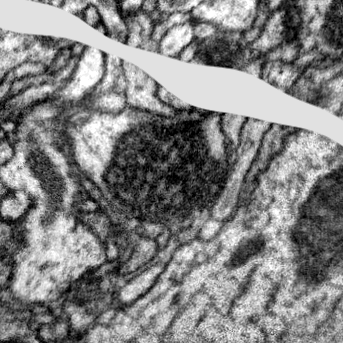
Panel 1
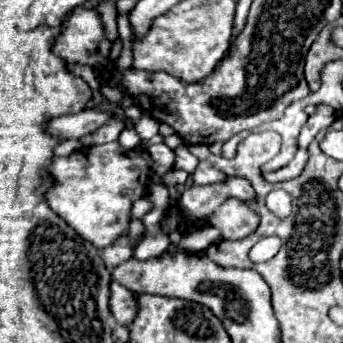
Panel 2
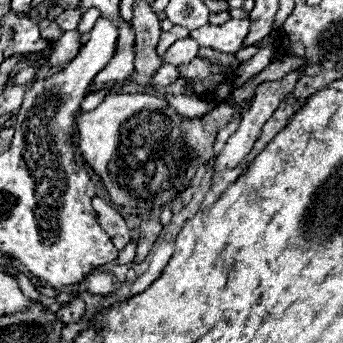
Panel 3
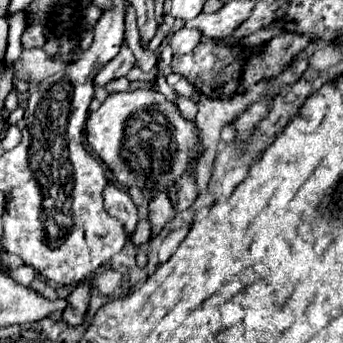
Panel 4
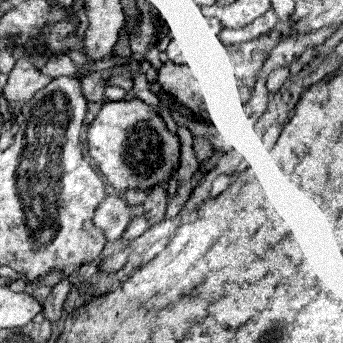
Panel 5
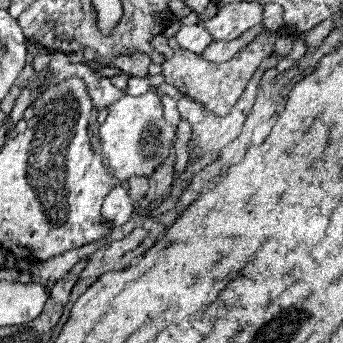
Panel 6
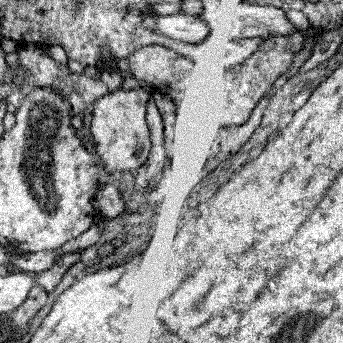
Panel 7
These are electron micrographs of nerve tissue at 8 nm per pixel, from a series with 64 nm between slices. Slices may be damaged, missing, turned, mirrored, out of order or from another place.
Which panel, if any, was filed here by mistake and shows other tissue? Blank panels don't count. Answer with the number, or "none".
2

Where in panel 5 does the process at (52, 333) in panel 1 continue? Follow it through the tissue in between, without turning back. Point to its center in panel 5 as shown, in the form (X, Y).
(53, 309)

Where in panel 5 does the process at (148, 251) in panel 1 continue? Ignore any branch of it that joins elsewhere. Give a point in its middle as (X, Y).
(156, 207)

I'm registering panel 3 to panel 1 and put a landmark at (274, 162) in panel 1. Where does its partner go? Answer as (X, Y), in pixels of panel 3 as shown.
(282, 143)

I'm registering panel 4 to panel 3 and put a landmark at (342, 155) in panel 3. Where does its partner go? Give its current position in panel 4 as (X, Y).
(341, 163)

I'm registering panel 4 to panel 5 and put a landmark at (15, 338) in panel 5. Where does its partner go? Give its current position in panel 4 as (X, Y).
(30, 333)

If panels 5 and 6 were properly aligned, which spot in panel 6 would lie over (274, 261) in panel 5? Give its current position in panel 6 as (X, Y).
(285, 250)

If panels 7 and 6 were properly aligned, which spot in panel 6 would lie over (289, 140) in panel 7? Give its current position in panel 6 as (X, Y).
(274, 134)

